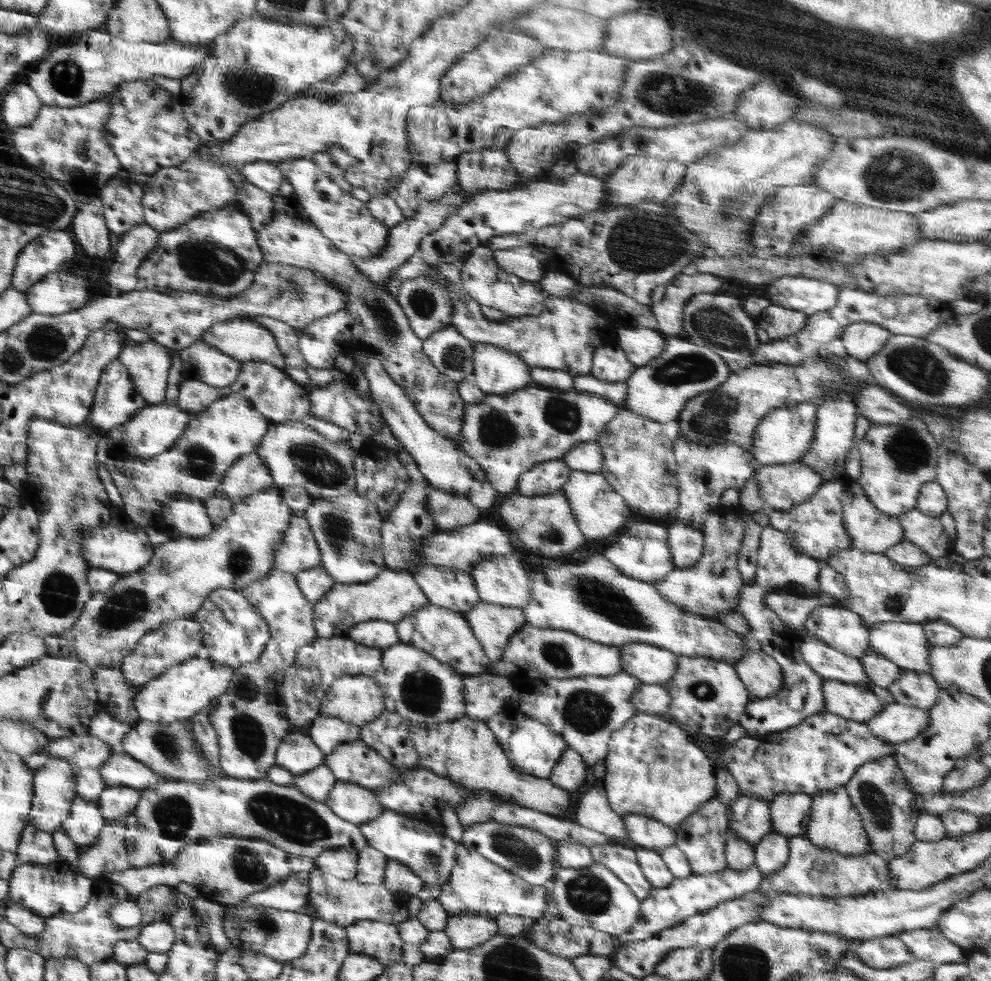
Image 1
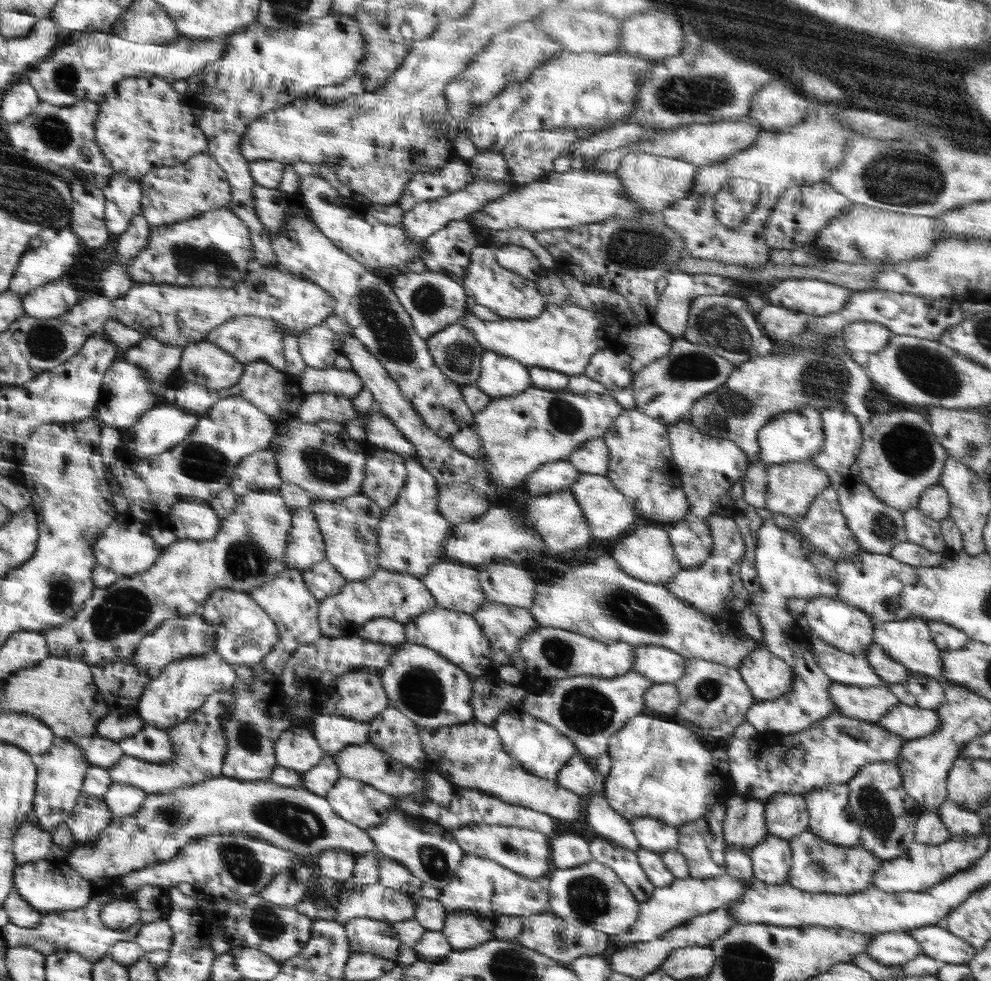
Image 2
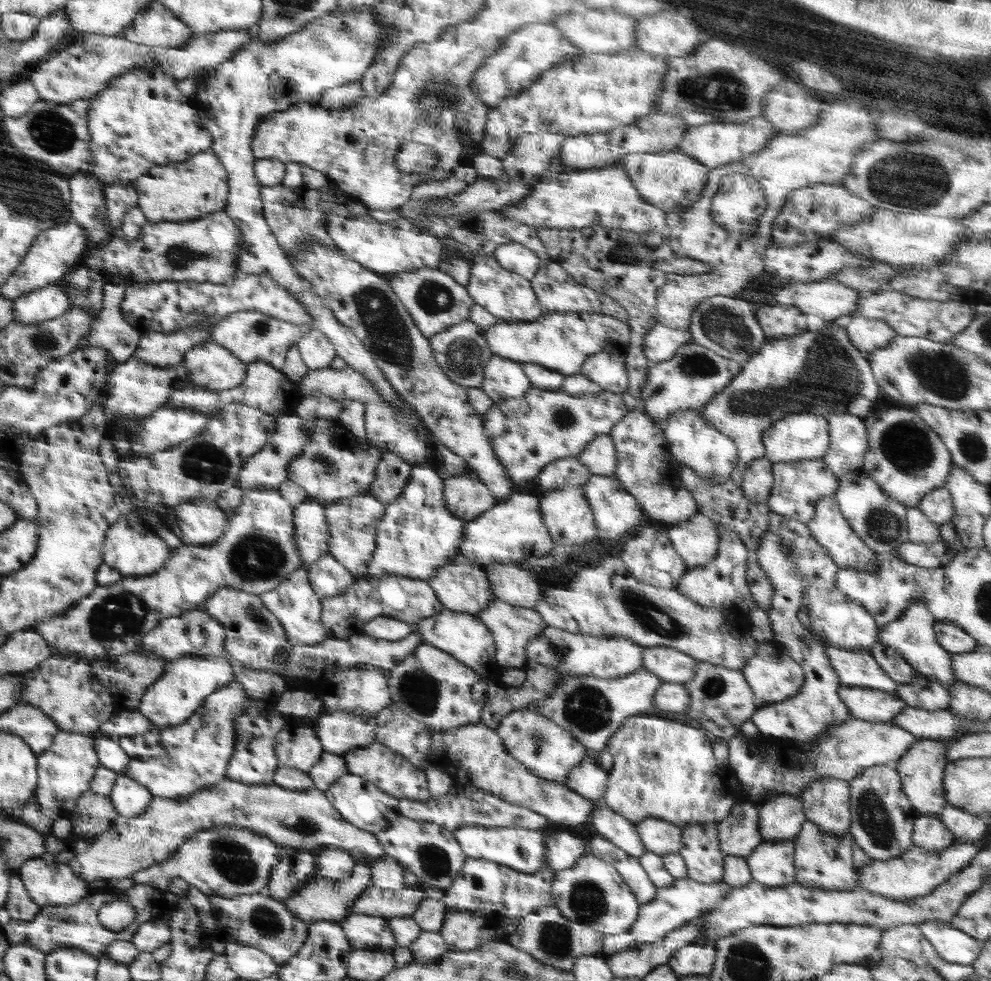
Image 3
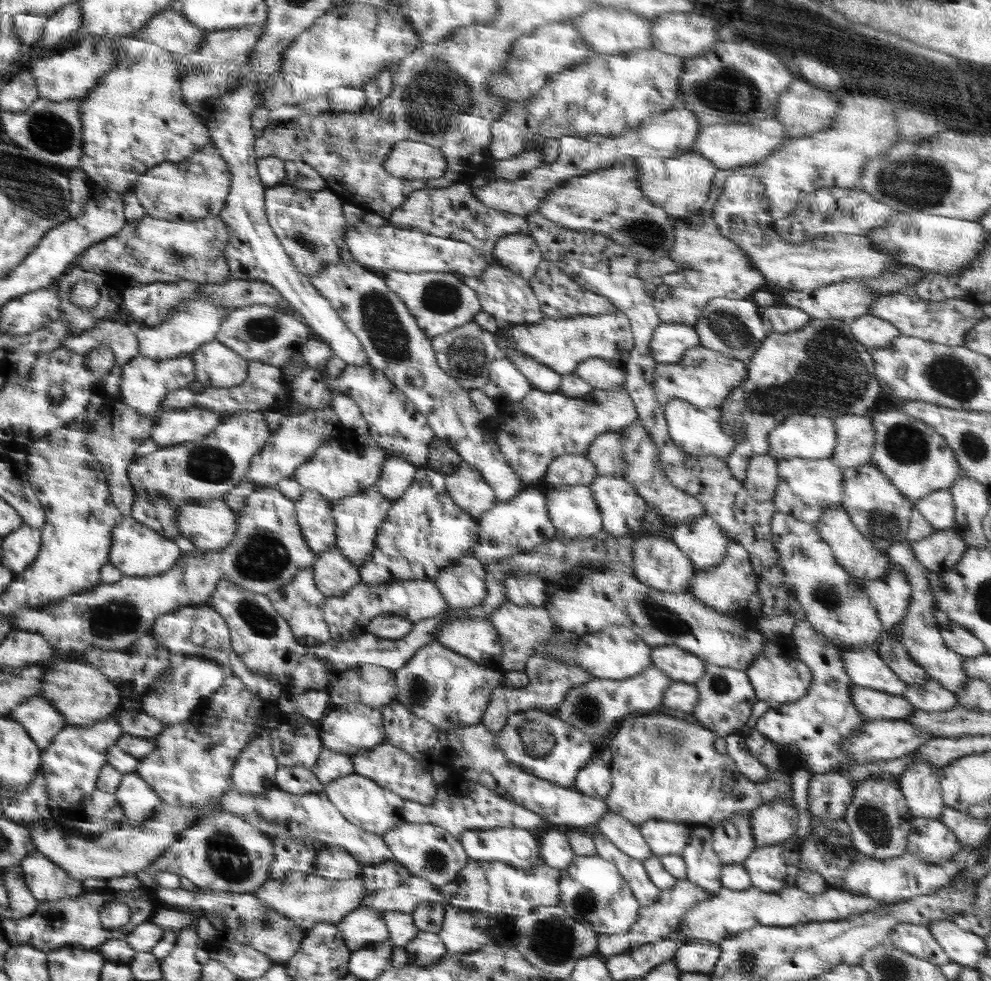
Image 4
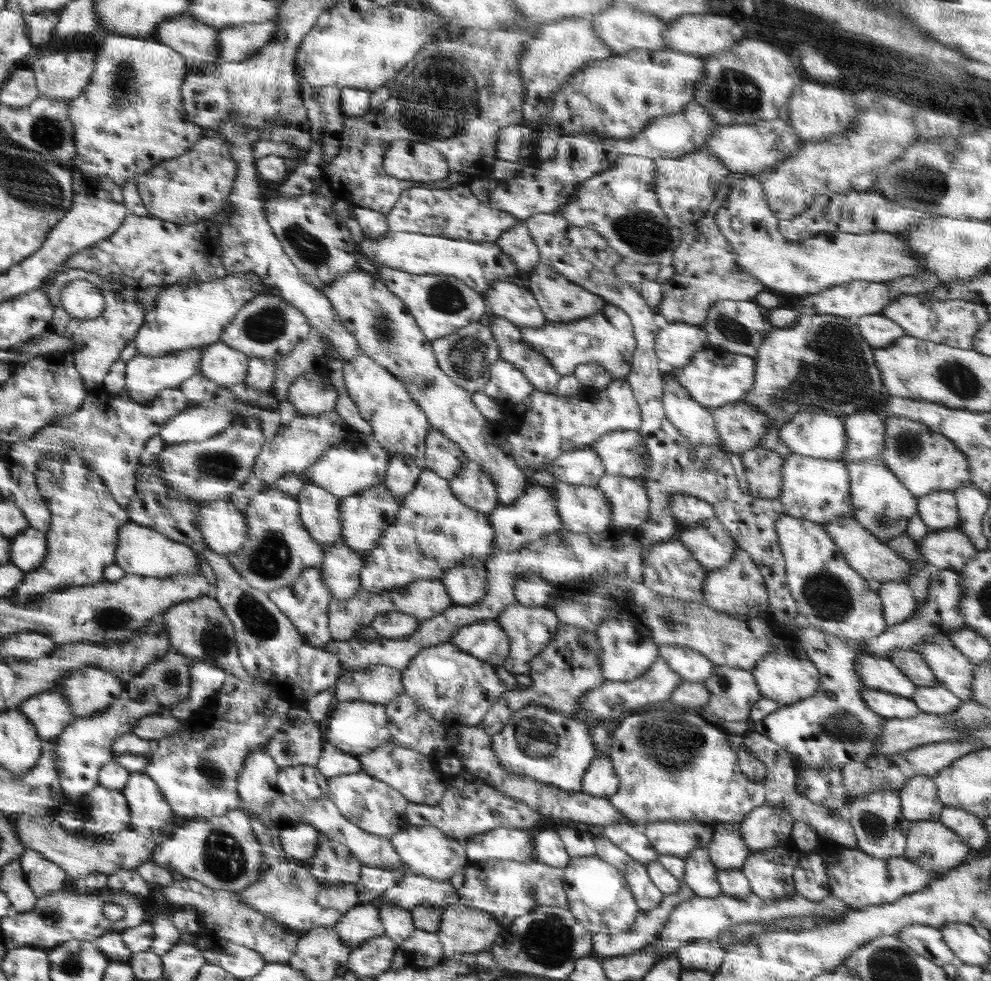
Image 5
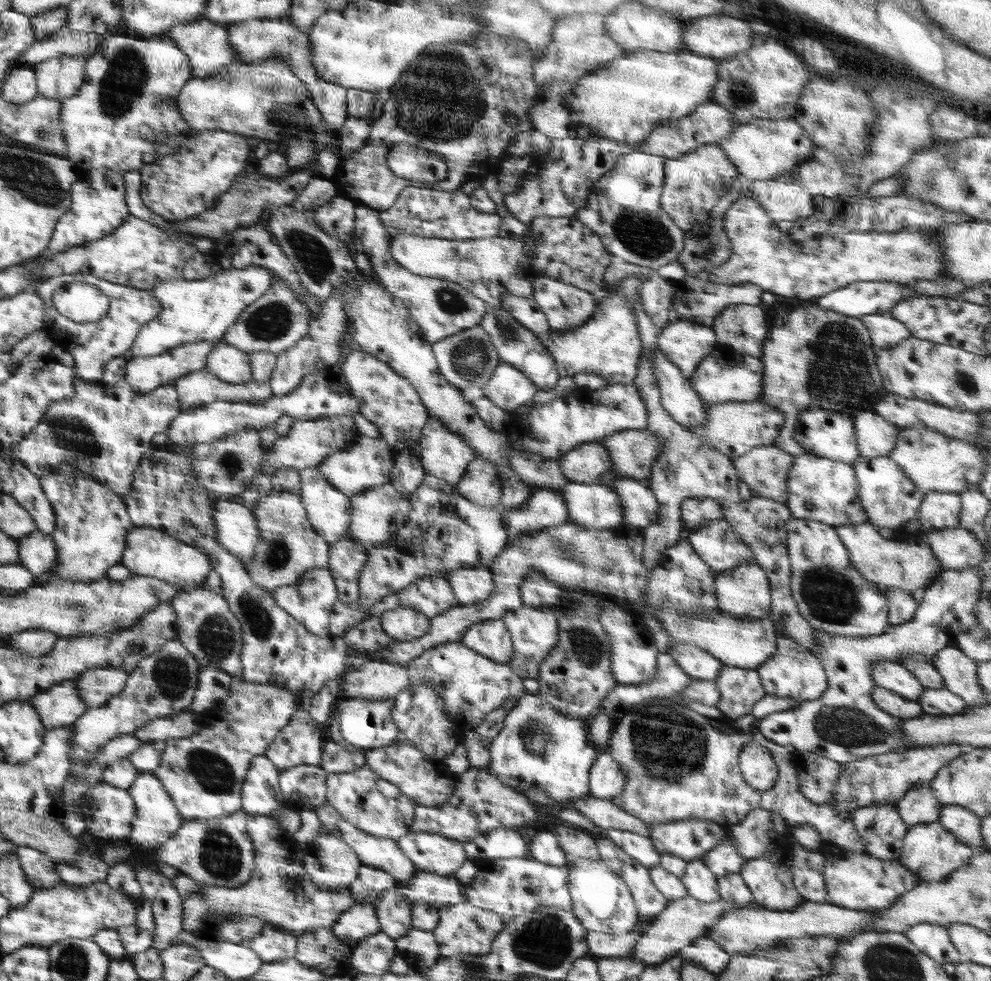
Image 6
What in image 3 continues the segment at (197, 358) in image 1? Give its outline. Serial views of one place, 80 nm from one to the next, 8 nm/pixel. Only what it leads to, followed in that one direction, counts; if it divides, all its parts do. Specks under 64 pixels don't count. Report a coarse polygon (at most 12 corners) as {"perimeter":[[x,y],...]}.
{"perimeter":[[209,339],[183,356],[193,386],[239,387],[248,364]]}

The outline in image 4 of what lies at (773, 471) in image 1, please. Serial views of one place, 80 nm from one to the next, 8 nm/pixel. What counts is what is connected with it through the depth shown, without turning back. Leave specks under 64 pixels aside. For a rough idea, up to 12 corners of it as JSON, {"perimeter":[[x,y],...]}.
{"perimeter":[[830,458],[778,461],[777,512],[815,524],[841,507]]}

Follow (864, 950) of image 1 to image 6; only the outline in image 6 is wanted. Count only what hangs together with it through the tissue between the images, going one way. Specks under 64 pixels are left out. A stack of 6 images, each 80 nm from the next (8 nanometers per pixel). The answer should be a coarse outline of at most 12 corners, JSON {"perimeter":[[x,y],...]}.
{"perimeter":[[920,923],[904,937],[938,964],[960,963],[948,928]]}

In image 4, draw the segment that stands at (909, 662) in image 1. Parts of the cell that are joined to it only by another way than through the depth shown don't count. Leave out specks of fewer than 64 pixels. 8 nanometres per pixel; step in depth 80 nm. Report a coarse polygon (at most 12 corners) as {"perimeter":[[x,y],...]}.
{"perimeter":[[911,543],[886,551],[907,574],[911,603],[895,626],[910,658],[950,692],[969,680],[965,657],[934,624],[927,572]]}

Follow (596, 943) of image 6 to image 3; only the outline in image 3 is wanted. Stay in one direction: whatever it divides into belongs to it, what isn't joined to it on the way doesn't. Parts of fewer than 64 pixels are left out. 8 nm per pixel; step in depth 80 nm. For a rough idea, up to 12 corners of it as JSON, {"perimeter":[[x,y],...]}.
{"perimeter":[[676,879],[602,955],[657,942],[710,911],[730,886]]}

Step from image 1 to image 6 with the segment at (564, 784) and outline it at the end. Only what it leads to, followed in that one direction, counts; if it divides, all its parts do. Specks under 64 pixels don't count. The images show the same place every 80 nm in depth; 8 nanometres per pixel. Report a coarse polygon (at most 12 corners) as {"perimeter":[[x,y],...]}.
{"perimeter":[[608,751],[589,772],[589,794],[611,799],[625,787],[625,776]]}

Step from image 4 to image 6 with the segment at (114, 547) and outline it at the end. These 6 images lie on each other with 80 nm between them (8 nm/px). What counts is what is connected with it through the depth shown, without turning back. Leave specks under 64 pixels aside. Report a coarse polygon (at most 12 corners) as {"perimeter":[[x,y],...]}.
{"perimeter":[[132,528],[122,563],[134,575],[188,588],[210,556],[159,529]]}

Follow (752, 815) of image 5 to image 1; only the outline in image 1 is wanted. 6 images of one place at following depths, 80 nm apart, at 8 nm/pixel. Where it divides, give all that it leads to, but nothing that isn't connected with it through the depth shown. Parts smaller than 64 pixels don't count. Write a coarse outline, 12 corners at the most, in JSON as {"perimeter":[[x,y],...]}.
{"perimeter":[[791,793],[769,801],[774,831],[804,835],[812,796]]}

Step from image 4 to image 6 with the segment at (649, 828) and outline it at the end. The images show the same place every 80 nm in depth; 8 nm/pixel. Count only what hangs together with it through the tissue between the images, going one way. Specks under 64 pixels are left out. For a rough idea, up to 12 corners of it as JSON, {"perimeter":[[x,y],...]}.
{"perimeter":[[690,819],[651,824],[660,853],[702,858],[725,839],[726,827]]}

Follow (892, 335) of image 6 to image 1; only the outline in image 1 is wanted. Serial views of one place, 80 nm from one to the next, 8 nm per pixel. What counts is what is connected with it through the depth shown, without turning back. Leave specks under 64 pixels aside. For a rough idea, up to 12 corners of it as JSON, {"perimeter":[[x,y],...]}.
{"perimeter":[[853,322],[840,336],[850,357],[867,359],[892,336],[879,324]]}

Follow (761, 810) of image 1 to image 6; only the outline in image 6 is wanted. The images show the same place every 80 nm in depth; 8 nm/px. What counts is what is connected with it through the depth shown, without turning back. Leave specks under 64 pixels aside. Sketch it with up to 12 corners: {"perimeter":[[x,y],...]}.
{"perimeter":[[727,827],[725,839],[702,857],[717,878],[745,863]]}

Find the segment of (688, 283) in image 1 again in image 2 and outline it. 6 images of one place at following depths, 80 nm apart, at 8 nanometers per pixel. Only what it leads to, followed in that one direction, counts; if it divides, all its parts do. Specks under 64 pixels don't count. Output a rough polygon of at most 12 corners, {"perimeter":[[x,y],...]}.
{"perimeter":[[671,271],[654,324],[678,338],[691,302],[726,295],[738,279]]}

